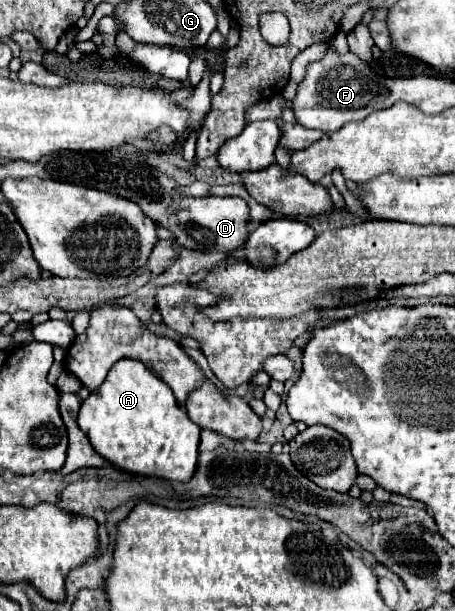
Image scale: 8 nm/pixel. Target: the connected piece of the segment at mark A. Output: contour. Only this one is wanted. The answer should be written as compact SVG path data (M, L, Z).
M119 359L99 389L81 403L77 423L89 437L93 449L123 471L189 481L199 457L199 425L177 405L169 385L135 359Z

